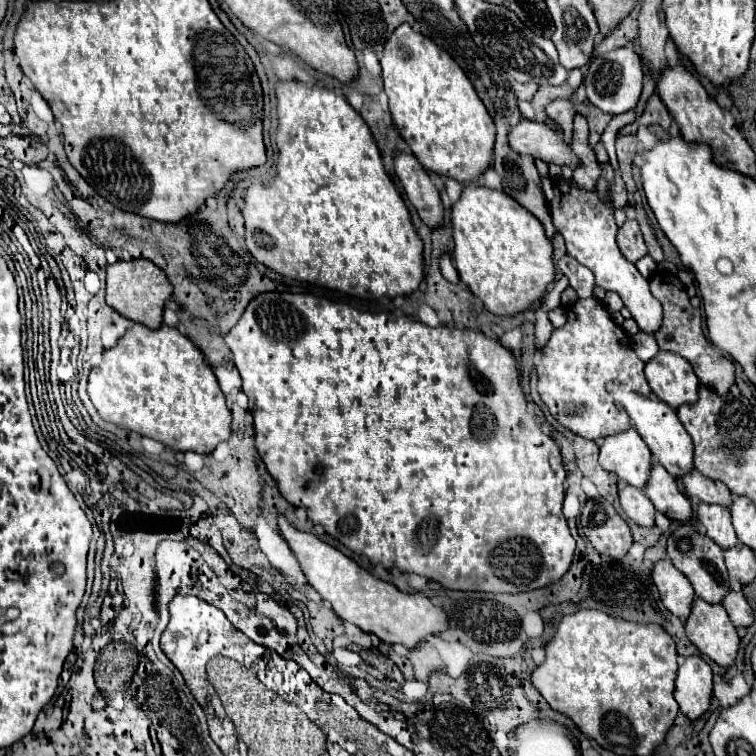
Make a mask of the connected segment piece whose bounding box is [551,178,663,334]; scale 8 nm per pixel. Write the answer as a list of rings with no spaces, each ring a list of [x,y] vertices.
[[[563,178],[555,182],[555,190],[557,198],[553,198],[551,202],[551,216],[557,232],[565,238],[567,254],[577,258],[583,266],[587,266],[593,272],[597,286],[601,286],[603,290],[613,290],[623,298],[627,310],[631,312],[631,318],[639,324],[641,332],[655,334],[663,320],[661,304],[651,296],[649,282],[639,274],[635,264],[625,260],[625,256],[621,256],[619,252],[619,246],[615,242],[619,228],[613,218],[615,206],[611,204],[611,200],[609,204],[603,204],[595,190],[593,192],[579,190],[573,180]]]

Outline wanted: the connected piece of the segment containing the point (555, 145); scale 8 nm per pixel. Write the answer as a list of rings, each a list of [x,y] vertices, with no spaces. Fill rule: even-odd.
[[[521,120],[509,134],[509,146],[517,154],[529,154],[547,164],[555,162],[557,166],[571,166],[573,170],[581,166],[579,156],[563,142],[561,134],[541,122]]]

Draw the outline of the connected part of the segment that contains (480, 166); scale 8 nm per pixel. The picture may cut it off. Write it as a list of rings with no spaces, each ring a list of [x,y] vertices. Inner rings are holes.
[[[409,24],[387,40],[381,66],[393,122],[421,166],[457,182],[477,180],[491,166],[495,124],[461,66]]]

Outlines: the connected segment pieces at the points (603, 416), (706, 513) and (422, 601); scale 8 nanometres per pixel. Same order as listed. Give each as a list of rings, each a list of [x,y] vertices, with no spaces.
[[[597,298],[577,300],[565,314],[567,324],[553,330],[541,364],[537,366],[537,392],[543,404],[561,426],[587,440],[597,442],[611,434],[625,432],[631,426],[629,416],[609,398],[605,384],[609,380],[631,382],[633,392],[651,398],[653,392],[643,376],[645,362],[633,352],[629,334],[611,320],[607,308]]]
[[[699,504],[697,516],[699,516],[699,522],[705,526],[705,534],[723,550],[733,548],[739,542],[727,508],[715,506],[715,504]]]
[[[279,516],[279,530],[289,548],[295,552],[309,584],[333,606],[341,620],[359,626],[363,632],[375,634],[385,644],[401,644],[407,650],[417,648],[427,636],[441,634],[449,628],[449,616],[445,616],[441,608],[433,606],[425,594],[407,594],[397,590],[393,584],[375,578],[337,548],[291,526],[283,516]]]

